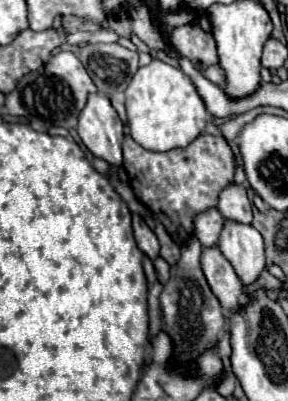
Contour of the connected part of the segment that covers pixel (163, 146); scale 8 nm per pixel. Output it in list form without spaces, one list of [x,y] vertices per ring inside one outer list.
[[[158,58],[134,74],[124,94],[130,136],[146,150],[166,152],[172,148],[184,148],[206,128],[208,112],[192,80],[180,68],[174,68]]]

